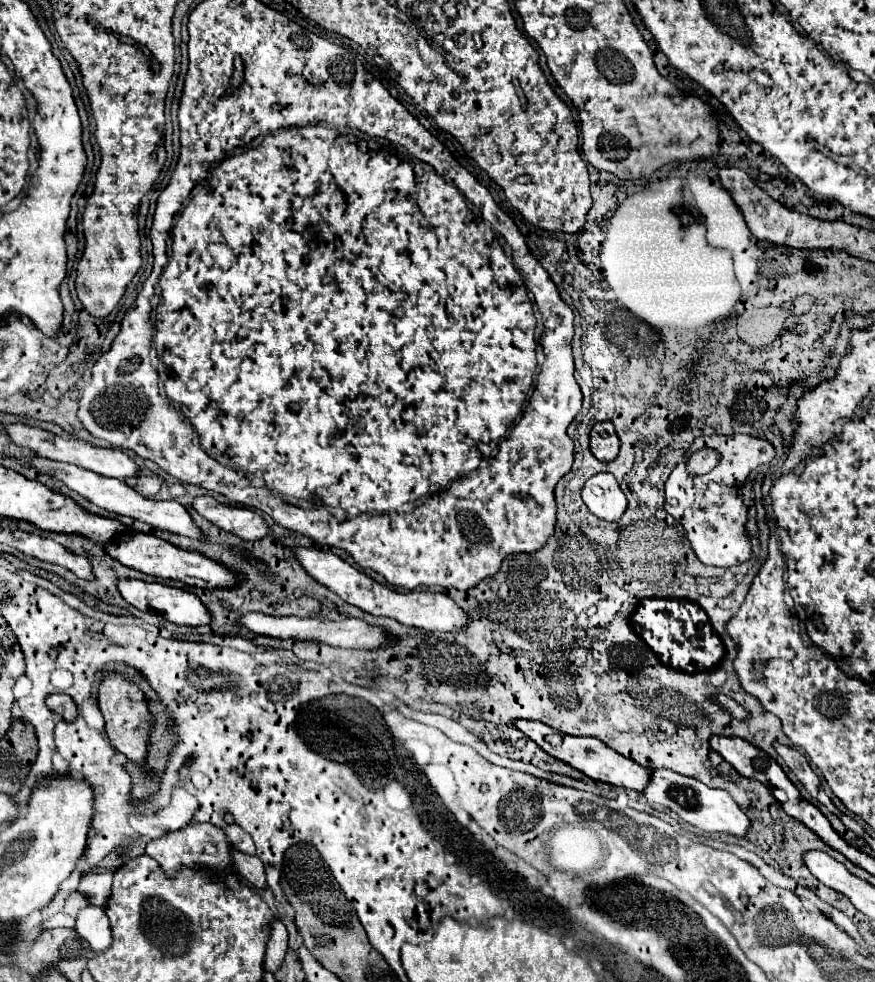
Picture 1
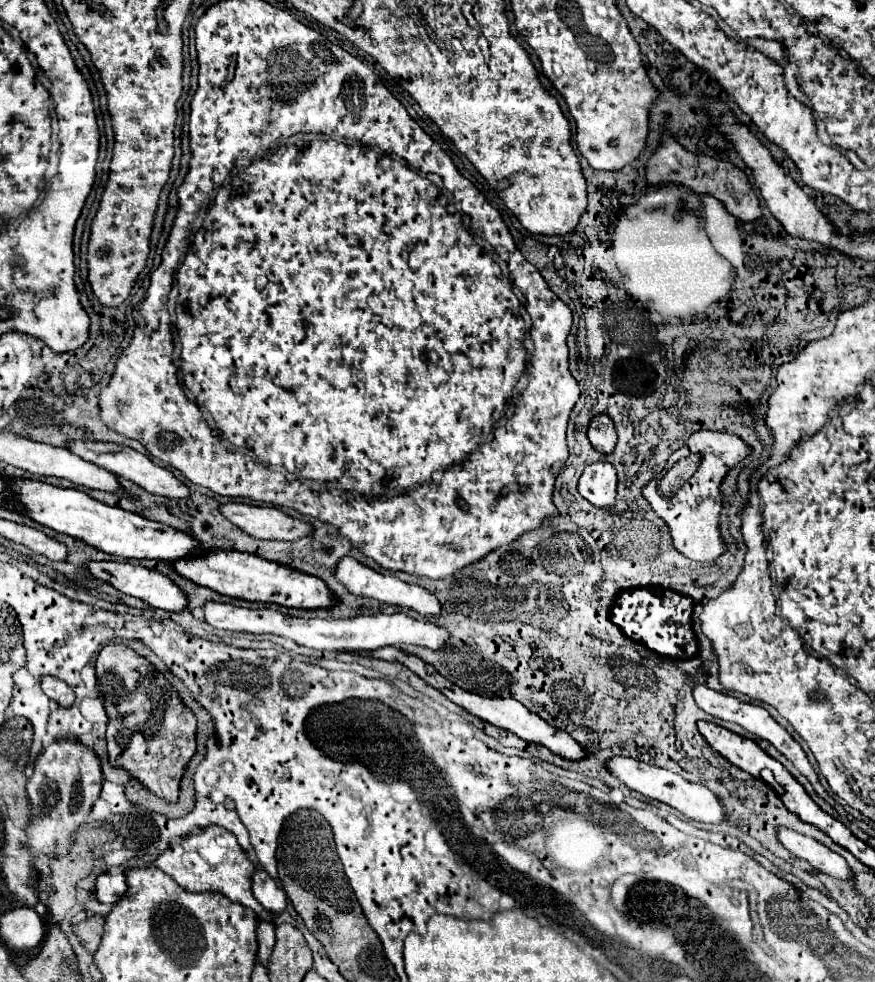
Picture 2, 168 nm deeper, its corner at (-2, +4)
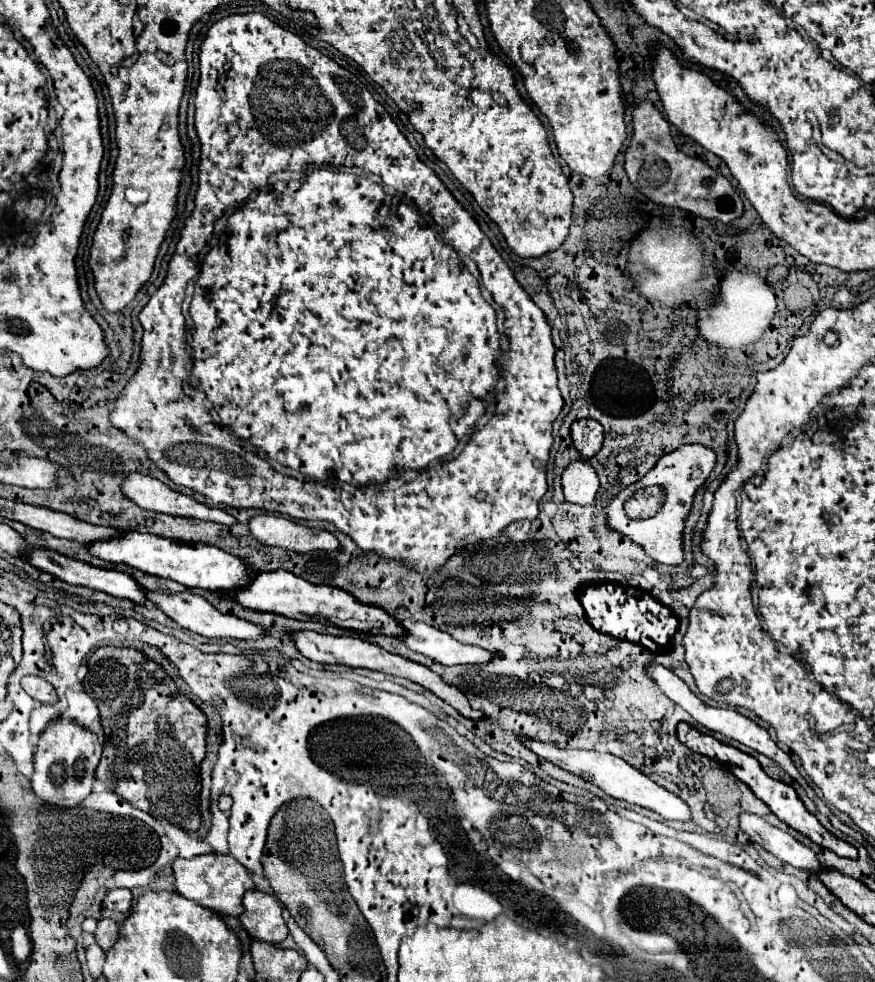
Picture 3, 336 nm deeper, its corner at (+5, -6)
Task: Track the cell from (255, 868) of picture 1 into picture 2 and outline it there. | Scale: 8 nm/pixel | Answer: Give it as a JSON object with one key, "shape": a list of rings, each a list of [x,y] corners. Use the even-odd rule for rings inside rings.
{"shape":[[[255,870],[255,874],[253,874],[253,894],[273,914],[285,910],[285,906],[287,906],[285,892],[279,888],[279,884],[265,870]]]}

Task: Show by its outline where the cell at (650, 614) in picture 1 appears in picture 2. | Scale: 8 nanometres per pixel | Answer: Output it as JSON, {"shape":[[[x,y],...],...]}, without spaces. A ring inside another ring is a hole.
{"shape":[[[646,587],[631,588],[621,592],[611,608],[610,620],[619,626],[626,636],[636,642],[640,641],[660,656],[673,660],[695,657],[698,652],[696,639],[687,644],[687,656],[680,653],[680,647],[673,645],[676,626],[681,624],[685,628],[692,629],[693,599],[675,591],[672,592],[670,589],[664,590],[660,595],[652,594],[652,592],[654,591]],[[672,626],[675,626],[673,627],[675,629],[671,630]]]}

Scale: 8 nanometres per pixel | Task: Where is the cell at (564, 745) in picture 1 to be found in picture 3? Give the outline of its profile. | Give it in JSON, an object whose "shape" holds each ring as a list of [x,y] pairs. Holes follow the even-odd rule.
{"shape":[[[294,630],[290,632],[290,638],[292,642],[296,644],[296,648],[310,660],[314,662],[324,662],[324,664],[344,664],[344,666],[360,666],[360,668],[370,668],[370,670],[378,670],[378,672],[384,672],[384,674],[390,674],[390,676],[402,676],[410,682],[416,682],[420,686],[424,686],[426,690],[434,692],[436,696],[440,696],[442,700],[446,700],[450,706],[454,706],[462,716],[470,718],[470,720],[482,720],[484,714],[480,710],[474,710],[468,702],[468,698],[456,688],[456,686],[450,686],[446,684],[438,674],[434,674],[430,668],[418,664],[418,662],[412,662],[408,658],[402,658],[402,656],[396,656],[396,654],[390,654],[386,650],[382,650],[380,646],[376,644],[370,644],[362,638],[350,638],[350,636],[330,636],[330,634],[318,634],[318,632],[312,632],[312,630]]]}

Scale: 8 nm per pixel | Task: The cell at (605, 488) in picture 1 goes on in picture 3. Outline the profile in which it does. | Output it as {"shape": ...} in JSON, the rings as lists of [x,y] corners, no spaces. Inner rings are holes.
{"shape":[[[586,460],[570,462],[562,472],[562,492],[566,502],[588,506],[600,488],[596,470]]]}

